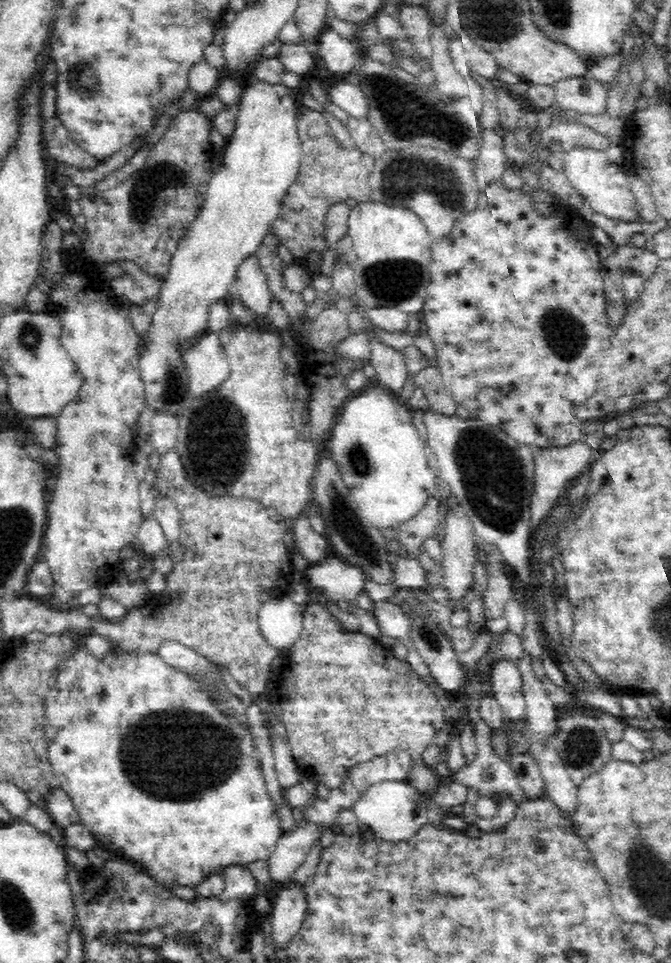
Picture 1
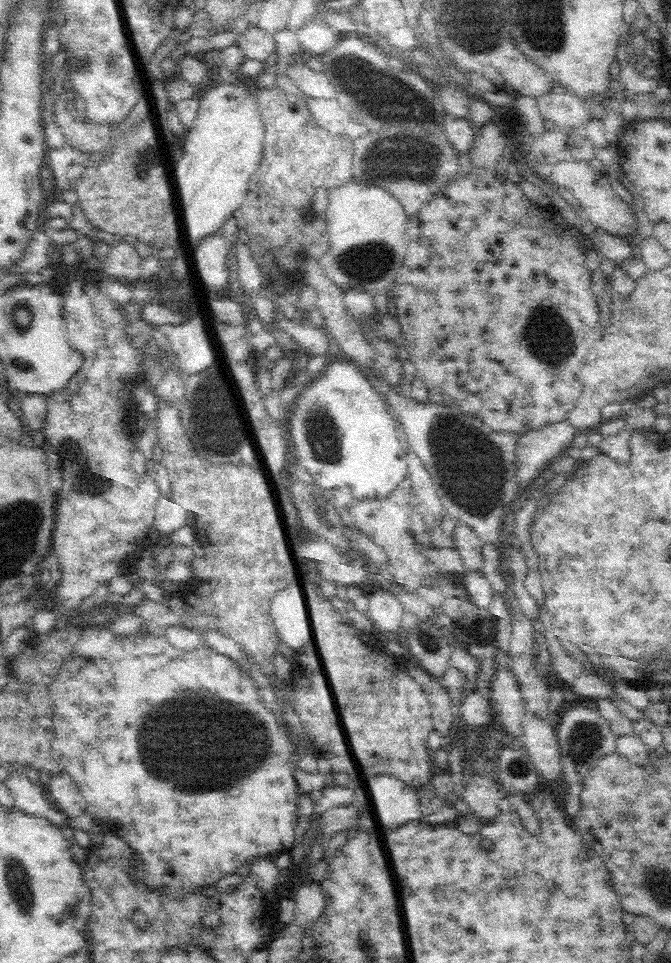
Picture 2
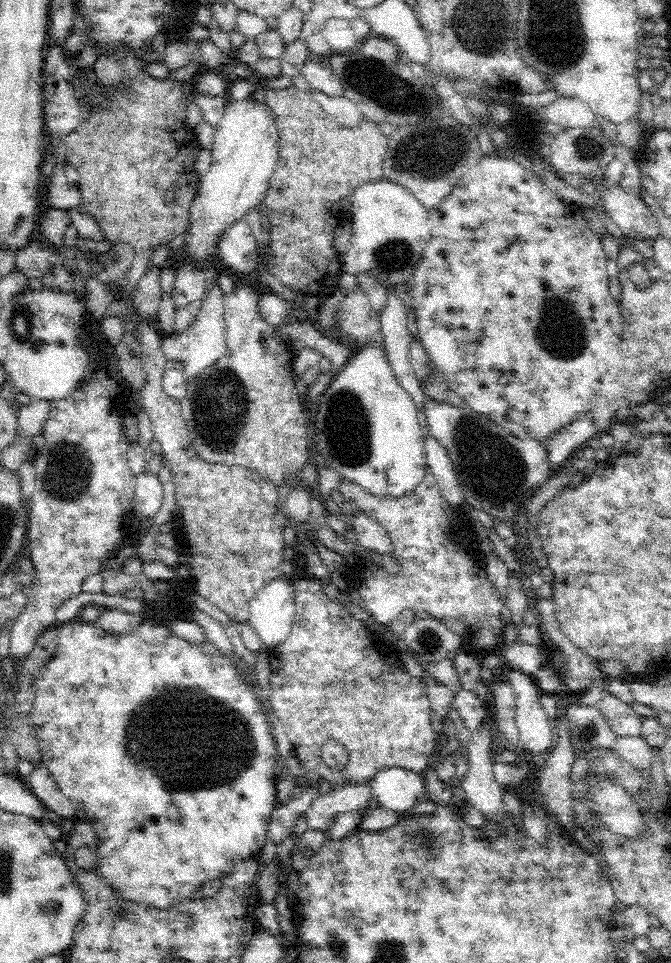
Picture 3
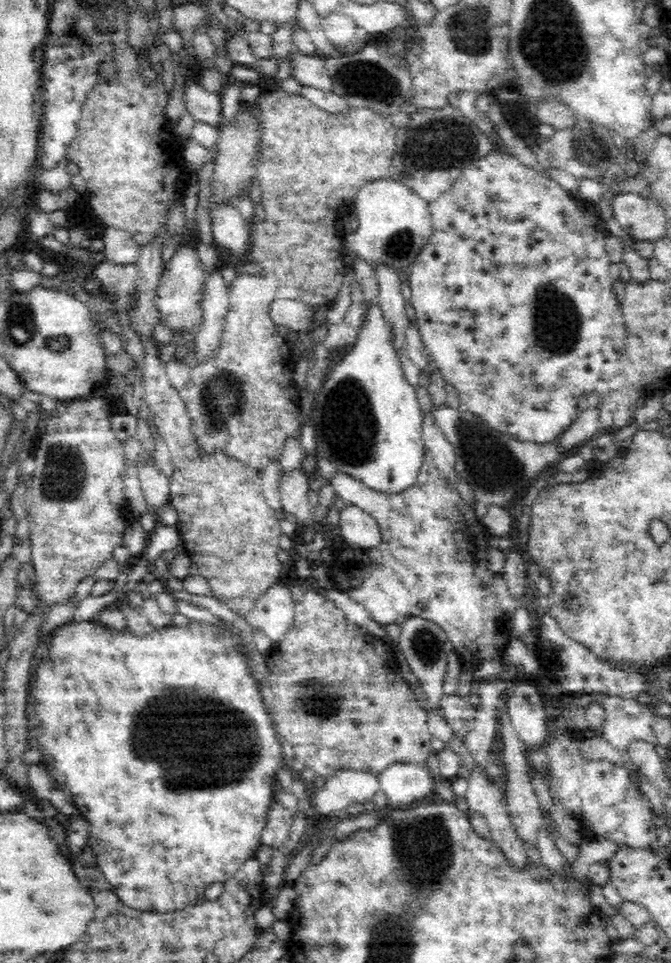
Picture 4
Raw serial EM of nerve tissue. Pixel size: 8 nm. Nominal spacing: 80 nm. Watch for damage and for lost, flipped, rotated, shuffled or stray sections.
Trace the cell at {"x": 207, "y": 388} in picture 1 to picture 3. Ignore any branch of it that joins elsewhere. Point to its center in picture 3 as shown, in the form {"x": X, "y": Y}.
{"x": 200, "y": 345}

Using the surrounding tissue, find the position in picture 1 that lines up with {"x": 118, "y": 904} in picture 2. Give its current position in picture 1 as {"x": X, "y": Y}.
{"x": 106, "y": 915}

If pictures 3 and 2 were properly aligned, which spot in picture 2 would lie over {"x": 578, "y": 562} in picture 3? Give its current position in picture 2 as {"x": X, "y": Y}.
{"x": 560, "y": 560}

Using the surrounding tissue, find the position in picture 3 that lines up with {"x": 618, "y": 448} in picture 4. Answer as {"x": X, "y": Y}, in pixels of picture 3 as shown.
{"x": 618, "y": 448}

